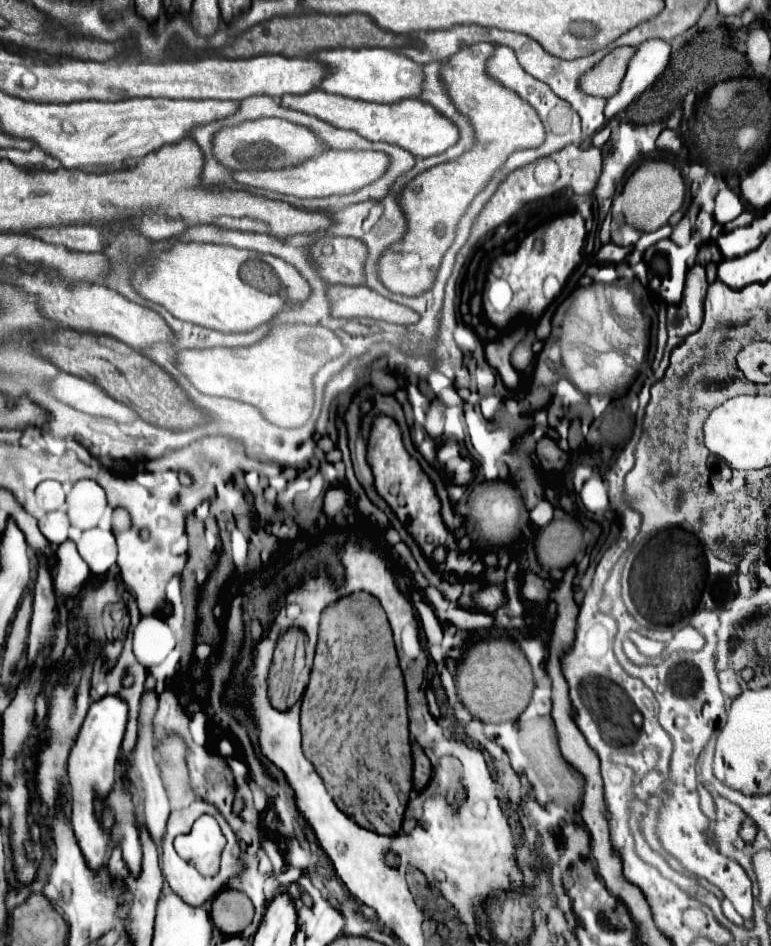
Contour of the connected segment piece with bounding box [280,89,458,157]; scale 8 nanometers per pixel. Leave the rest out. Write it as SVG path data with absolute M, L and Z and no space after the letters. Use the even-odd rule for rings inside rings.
M308 91L304 95L282 95L280 105L302 111L306 115L314 115L332 127L350 129L360 133L368 141L386 141L392 145L400 145L410 151L414 157L430 157L446 151L450 145L458 141L458 129L446 117L440 117L428 103L416 99L402 99L396 103L372 103L358 101L350 97L340 97L324 91Z

